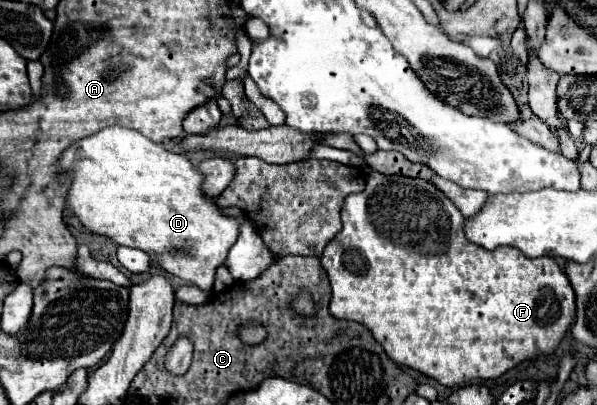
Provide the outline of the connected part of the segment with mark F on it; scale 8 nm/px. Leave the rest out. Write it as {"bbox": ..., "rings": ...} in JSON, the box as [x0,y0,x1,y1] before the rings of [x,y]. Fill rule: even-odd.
{"bbox":[321,170,575,386],"rings":[[[373,170],[367,176],[365,190],[345,198],[345,204],[341,210],[341,220],[343,220],[343,230],[333,238],[333,242],[327,244],[327,248],[321,256],[321,264],[327,270],[329,280],[331,280],[331,288],[333,288],[331,314],[335,318],[361,322],[363,326],[367,326],[373,332],[373,336],[377,338],[377,342],[381,342],[381,346],[385,348],[385,352],[389,354],[389,358],[393,362],[405,364],[413,370],[419,370],[419,372],[435,378],[443,386],[461,386],[461,384],[467,384],[475,378],[495,380],[525,360],[551,356],[555,352],[555,348],[559,346],[561,338],[565,336],[565,332],[573,324],[575,292],[571,288],[569,278],[565,276],[565,272],[559,268],[559,264],[553,258],[541,256],[537,260],[531,260],[531,258],[525,258],[525,254],[521,254],[521,250],[515,250],[515,248],[503,246],[503,248],[495,248],[493,252],[489,252],[477,244],[467,242],[463,238],[465,236],[463,234],[465,216],[455,208],[455,204],[441,190],[437,190],[427,180],[405,178],[405,176],[385,176],[385,174],[379,174]]]}

